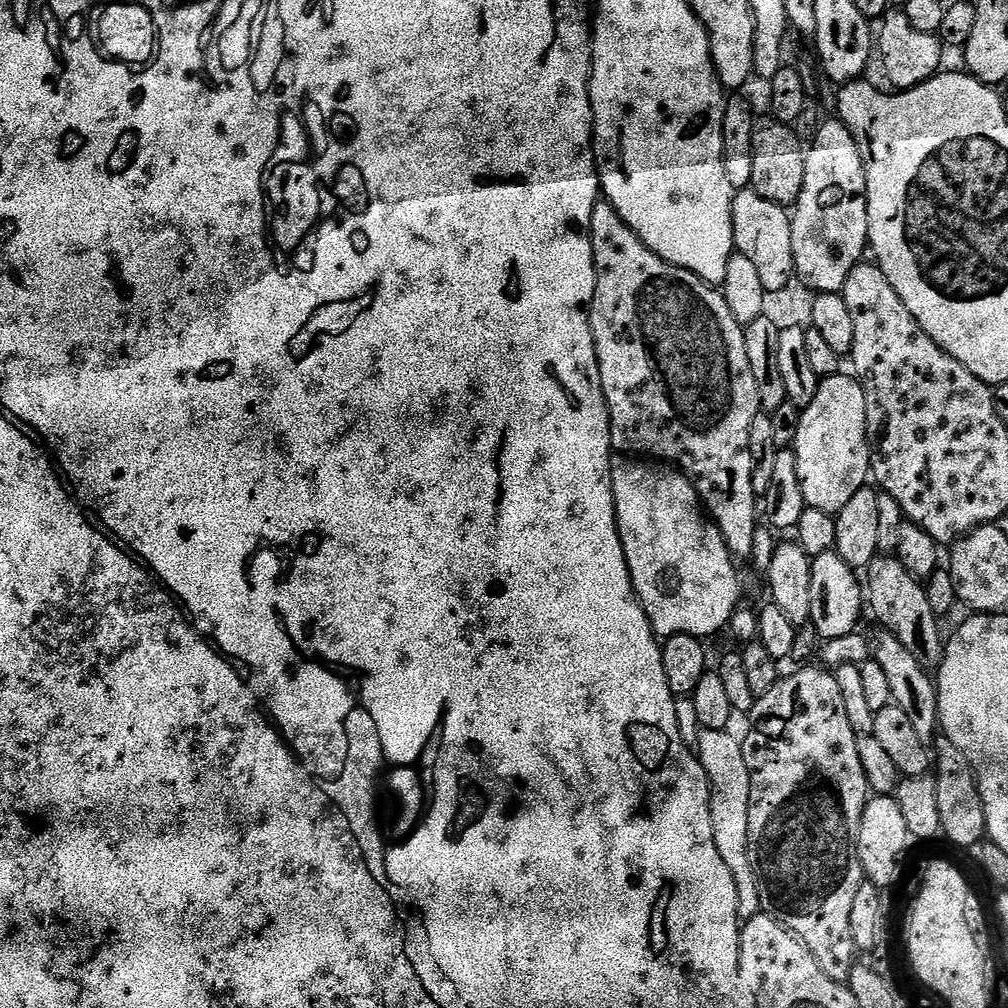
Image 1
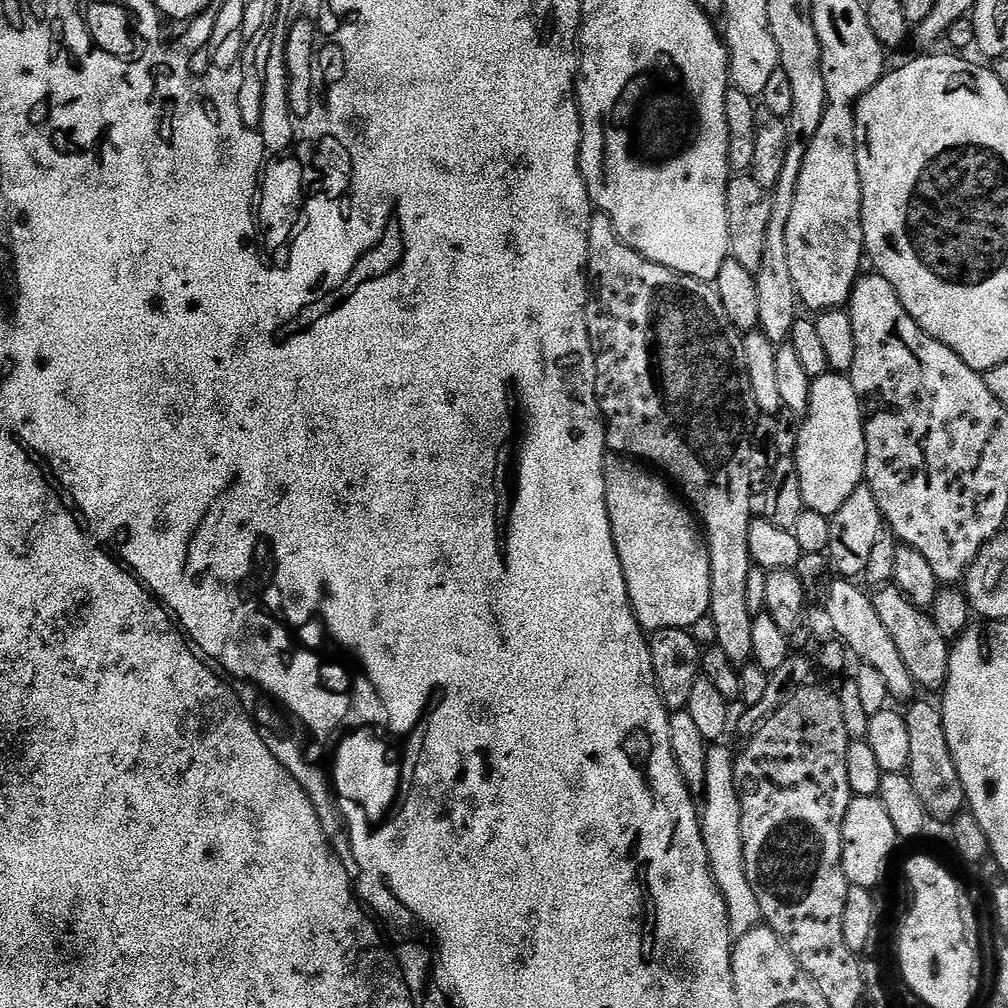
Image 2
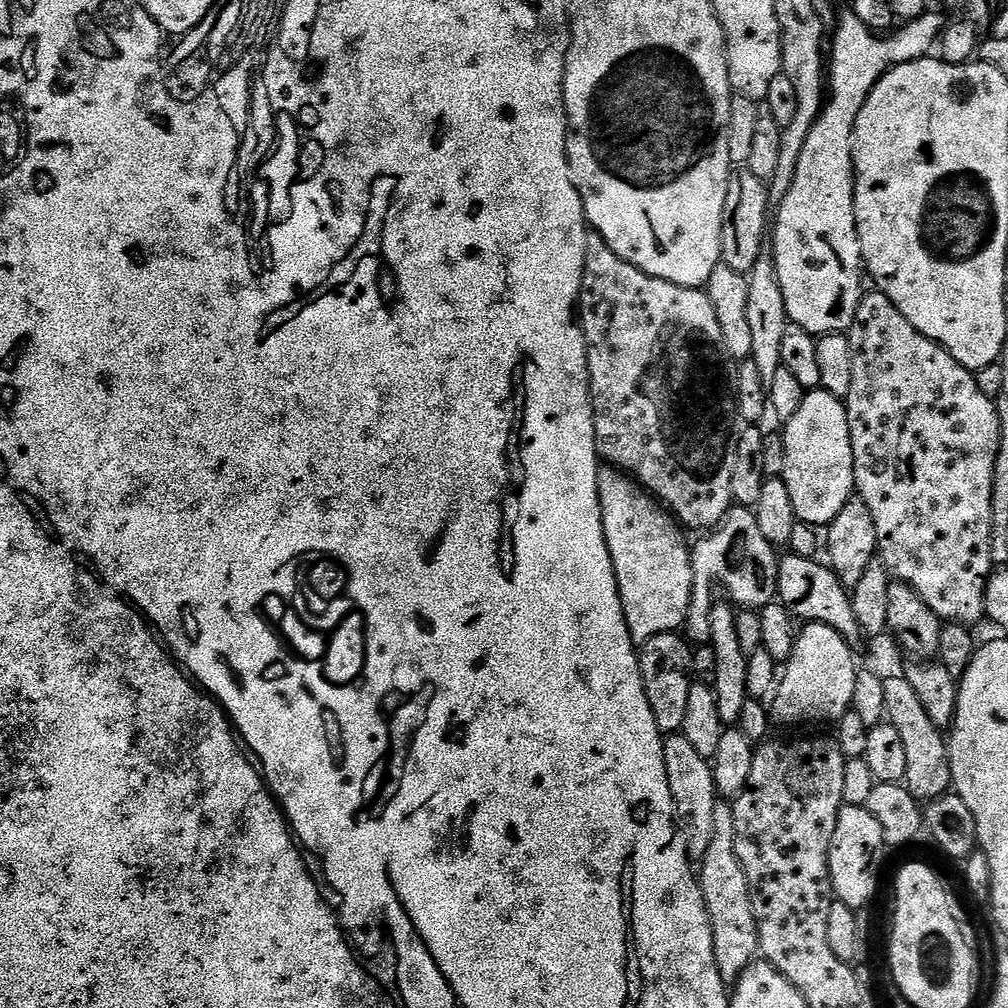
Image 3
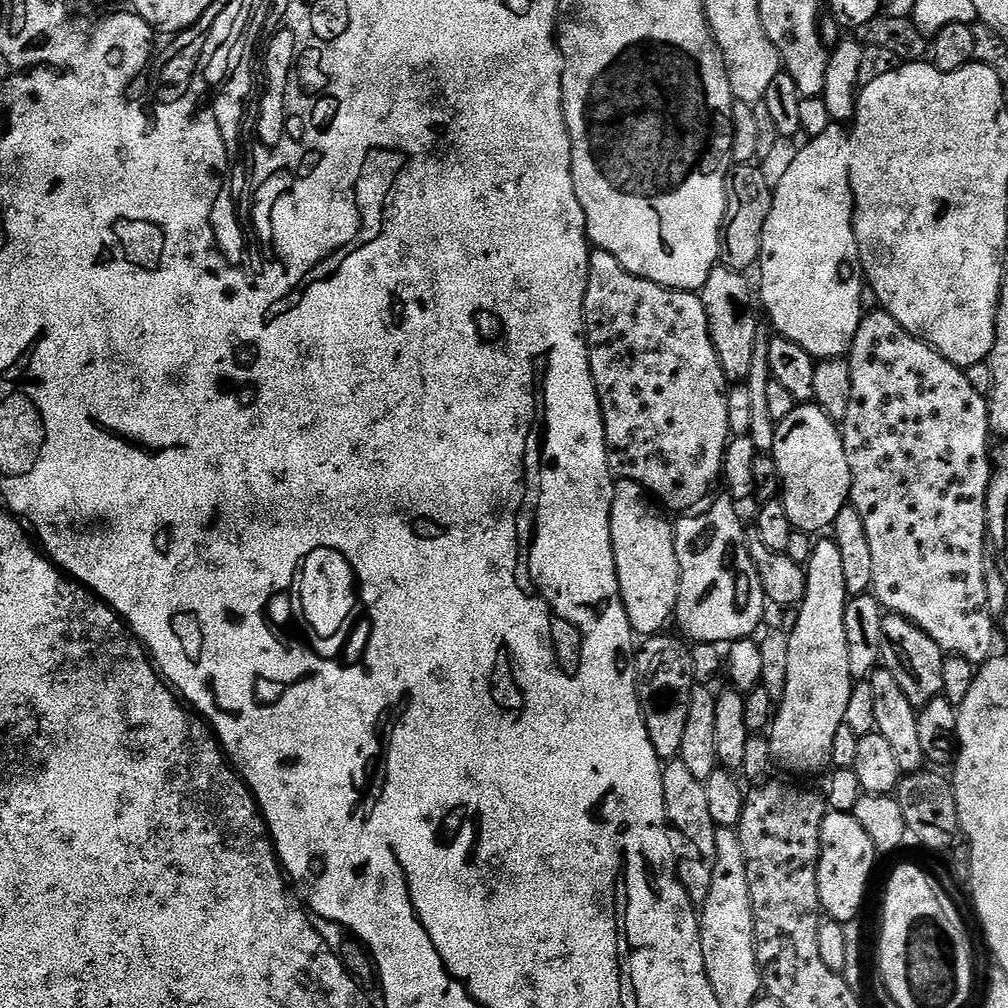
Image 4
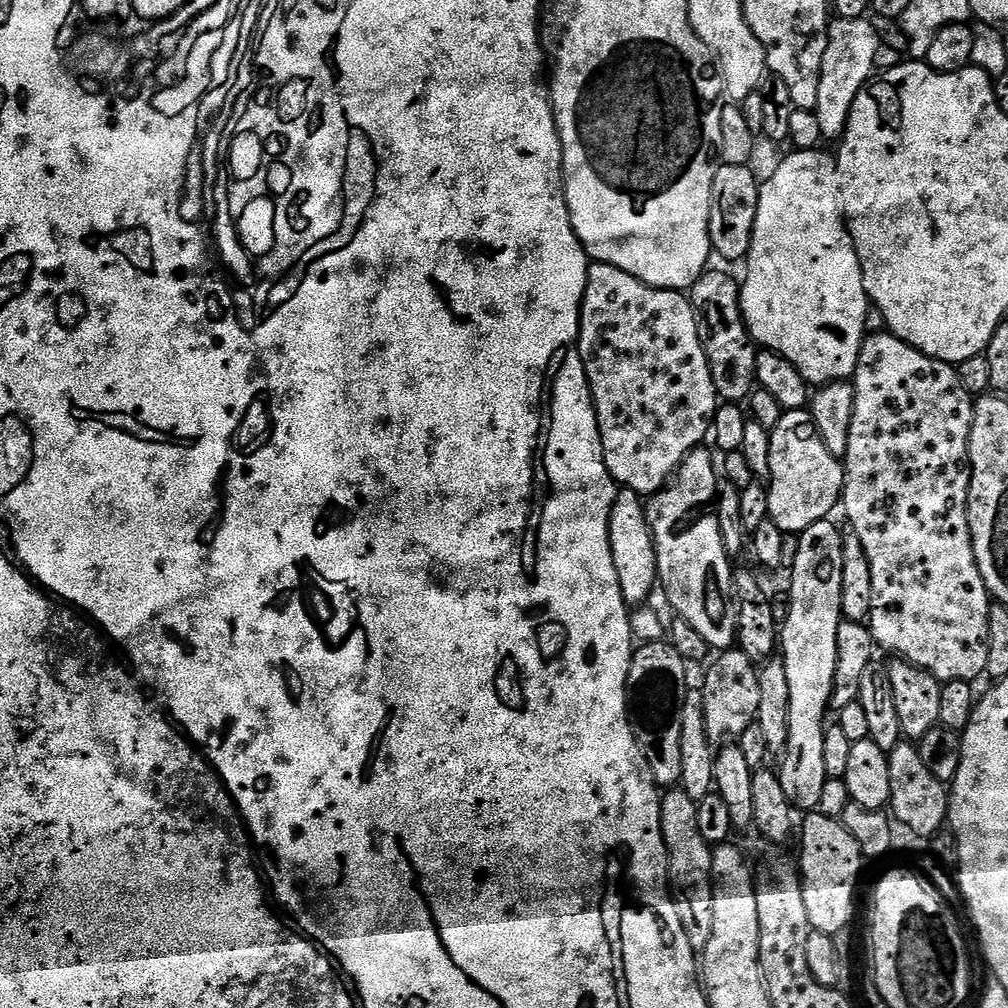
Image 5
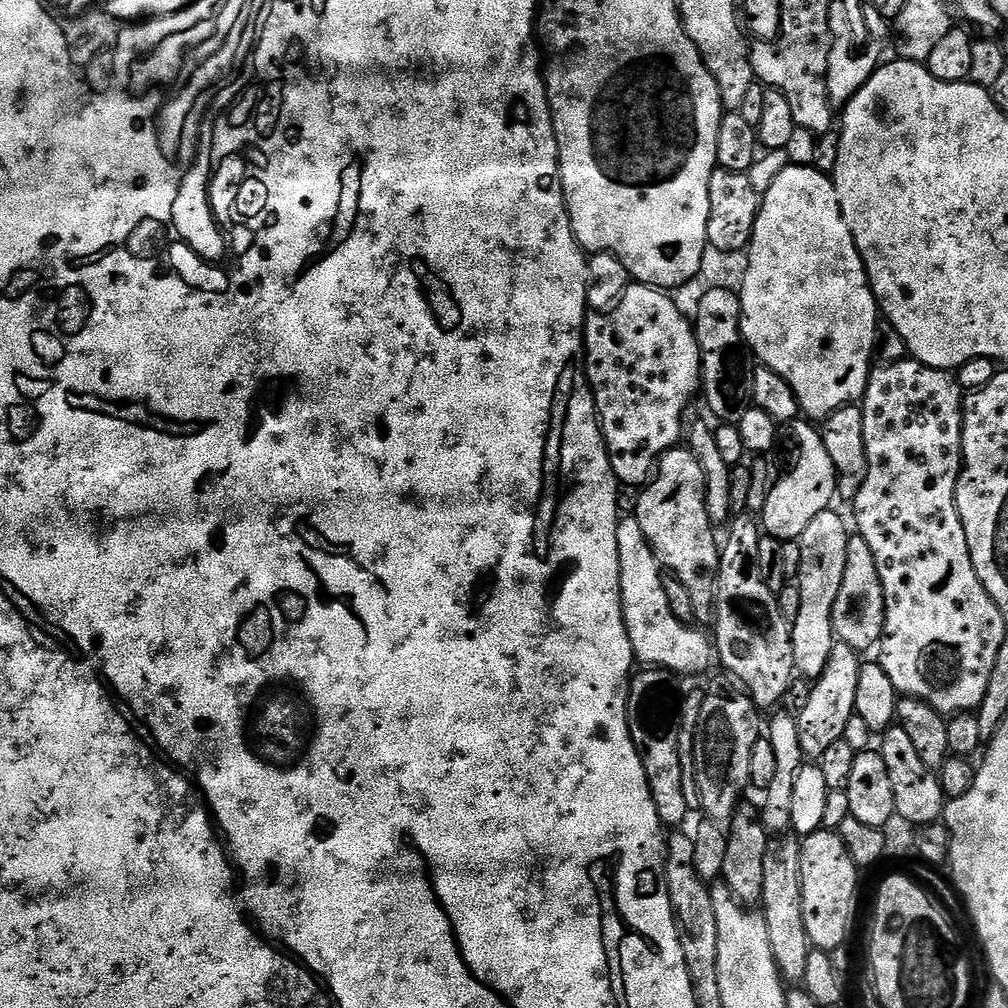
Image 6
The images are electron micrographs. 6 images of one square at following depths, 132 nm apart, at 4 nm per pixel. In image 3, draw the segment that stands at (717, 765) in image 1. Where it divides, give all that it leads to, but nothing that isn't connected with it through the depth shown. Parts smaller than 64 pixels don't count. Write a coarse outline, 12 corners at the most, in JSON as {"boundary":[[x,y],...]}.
{"boundary":[[717,803],[698,879],[714,958],[735,985],[757,959],[758,926],[734,850],[732,804]]}

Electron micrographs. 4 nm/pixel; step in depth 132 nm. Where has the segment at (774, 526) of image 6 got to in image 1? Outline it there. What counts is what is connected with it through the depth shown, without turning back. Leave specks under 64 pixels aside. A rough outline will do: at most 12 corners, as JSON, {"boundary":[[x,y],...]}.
{"boundary":[[826,376],[794,445],[807,507],[833,514],[869,483],[866,394]]}

